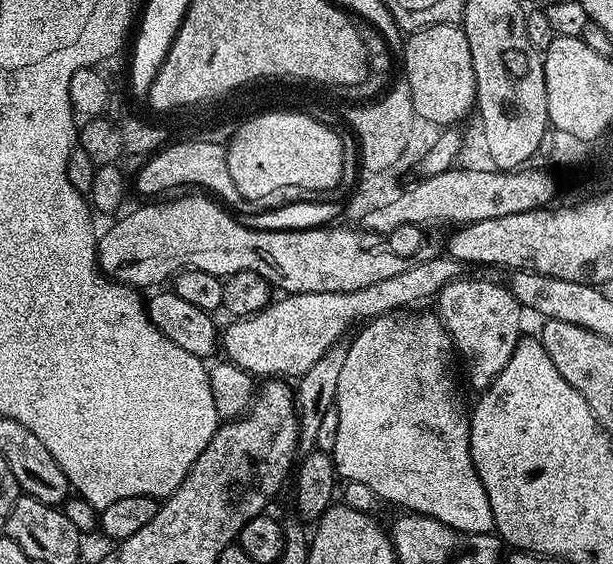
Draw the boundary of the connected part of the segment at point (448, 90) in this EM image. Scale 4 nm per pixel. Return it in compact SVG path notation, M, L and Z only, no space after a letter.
M432 23L429 27L422 27L418 31L411 32L407 36L404 45L403 78L410 85L410 97L414 97L414 109L421 120L428 123L448 123L444 125L456 125L456 122L476 107L476 83L474 65L471 63L470 45L464 36L464 28L451 23Z

